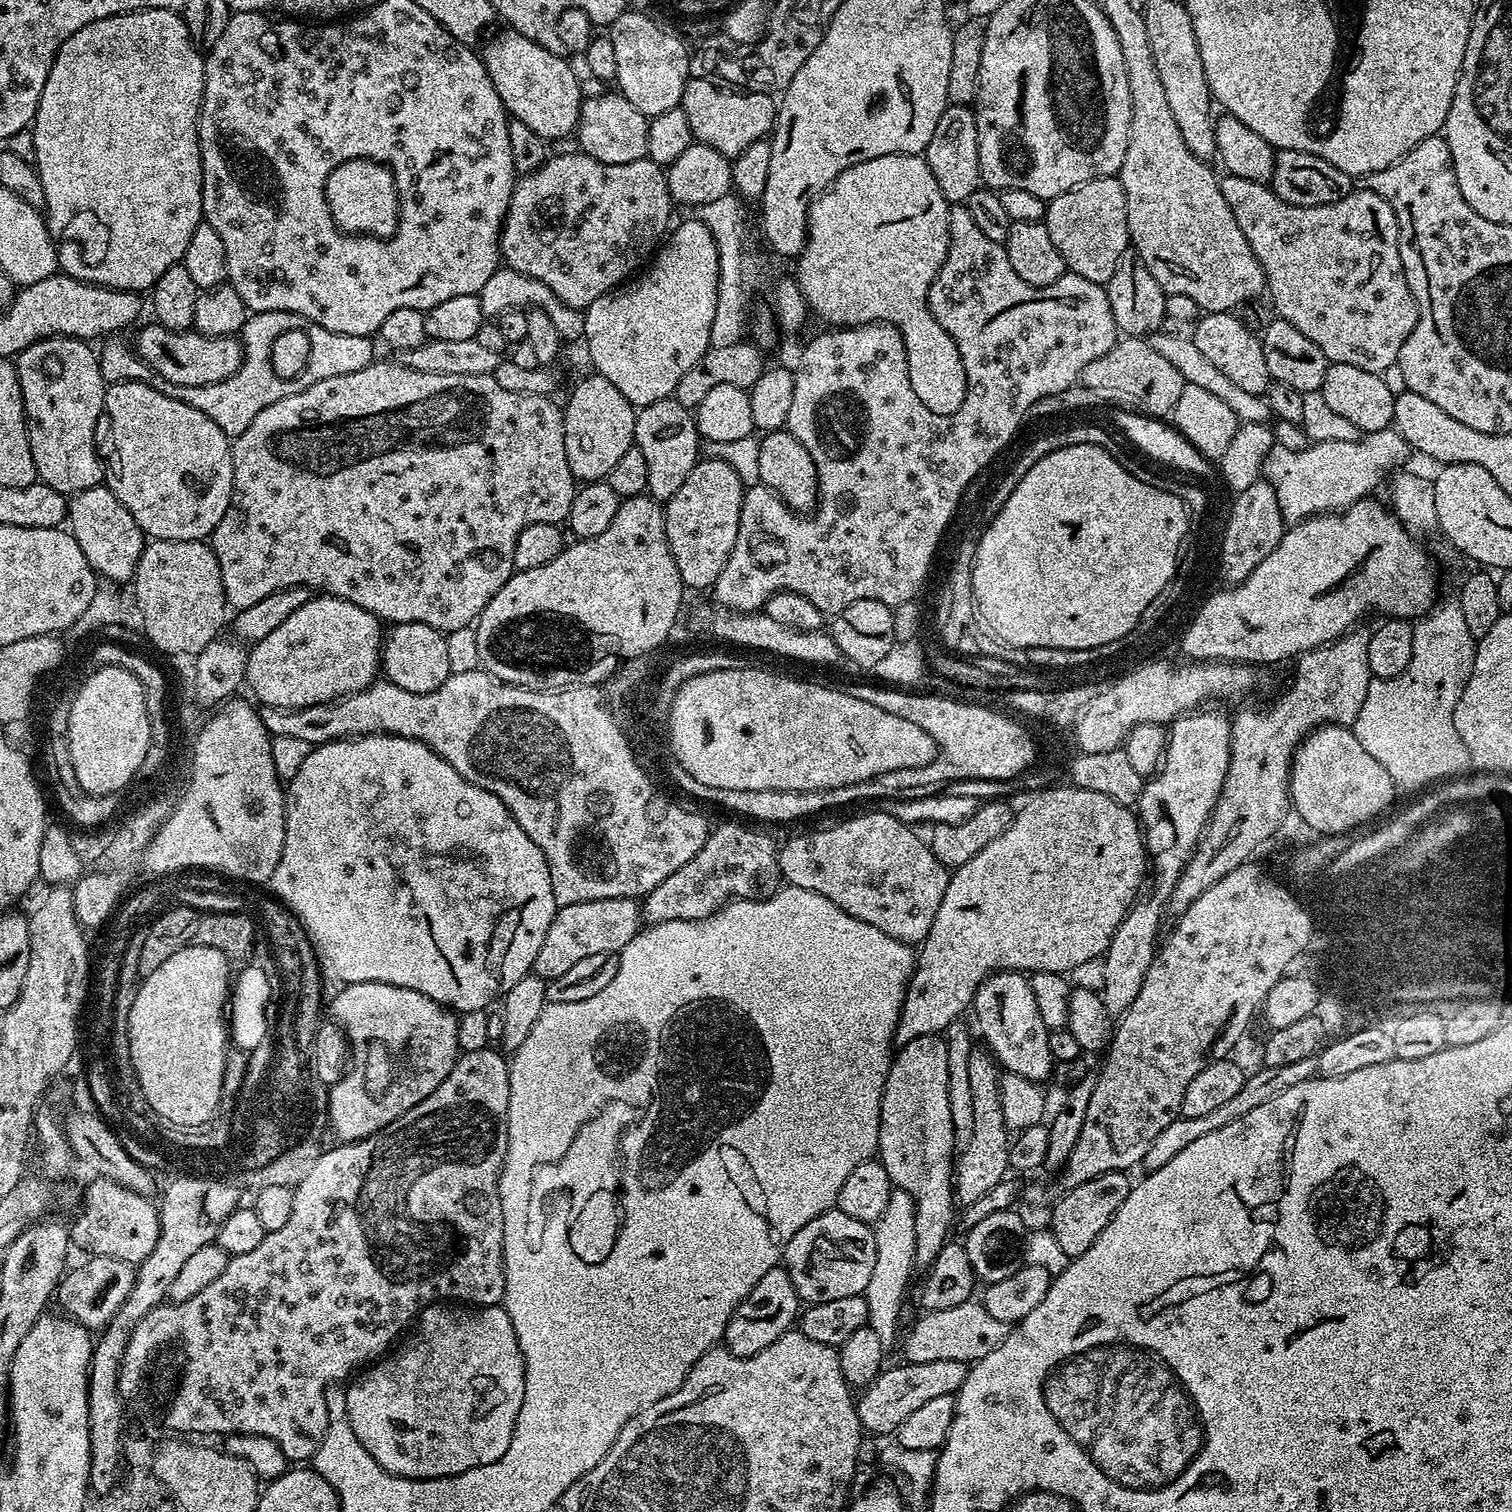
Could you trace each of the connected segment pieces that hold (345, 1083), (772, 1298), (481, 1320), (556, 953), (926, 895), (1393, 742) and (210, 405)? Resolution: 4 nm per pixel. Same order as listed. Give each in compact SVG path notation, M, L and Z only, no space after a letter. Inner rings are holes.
M382 982L346 984L342 994L330 1000L330 1006L332 1006L331 1019L346 1035L347 1047L352 1050L357 1048L357 1062L360 1064L367 1062L367 1048L376 1055L372 1064L365 1066L364 1073L360 1073L358 1065L349 1063L343 1076L327 1089L328 1119L331 1128L341 1141L366 1138L382 1130L402 1114L406 1114L410 1106L422 1102L426 1094L430 1094L440 1085L442 1078L450 1074L450 1070L461 1055L458 1046L457 1013L445 1008L443 1004L426 998L426 994L418 994L418 990Z
M777 1266L766 1270L766 1274L762 1274L762 1278L758 1278L758 1282L752 1287L750 1294L746 1294L746 1298L728 1319L722 1341L723 1347L735 1356L758 1354L758 1350L766 1350L766 1346L770 1346L770 1342L778 1342L778 1338L782 1338L782 1334L797 1323L801 1308L802 1301L794 1290L794 1282L790 1282L787 1268Z
M437 1302L428 1305L420 1313L415 1328L417 1336L409 1344L402 1345L403 1343L401 1343L395 1350L389 1351L387 1355L375 1361L371 1366L365 1367L347 1385L344 1393L346 1414L358 1442L362 1442L362 1446L366 1446L366 1450L370 1452L370 1458L374 1458L374 1462L378 1462L378 1466L382 1470L411 1480L433 1480L443 1476L453 1476L454 1474L462 1474L471 1468L486 1466L490 1462L498 1462L498 1458L502 1458L502 1454L506 1454L506 1450L512 1441L518 1410L522 1410L524 1391L526 1390L524 1359L522 1358L522 1350L518 1346L518 1338L514 1334L514 1326L510 1322L510 1314L506 1314L503 1306L479 1308L476 1306L453 1306L448 1302Z
M602 898L590 902L574 902L557 907L554 922L546 930L546 939L538 958L534 958L532 972L547 982L558 978L566 970L571 970L582 958L594 954L619 954L642 928L642 908L635 899Z
M873 810L852 816L833 828L820 828L781 843L781 877L793 888L822 894L846 914L878 926L882 934L909 946L919 945L934 926L934 914L946 894L949 869L934 858L915 827Z
M1459 599L1443 600L1412 624L1414 651L1410 653L1410 666L1389 680L1372 679L1370 690L1366 690L1366 702L1362 702L1358 718L1350 725L1366 754L1390 774L1397 789L1424 790L1441 780L1463 776L1470 768L1466 746L1462 746L1462 738L1458 738L1458 730L1454 730L1454 706L1470 678L1470 670L1474 670L1478 640L1466 626Z
M258 312L249 315L243 326L242 336L244 361L241 362L240 369L230 378L217 384L183 388L174 382L166 382L166 378L162 378L162 374L155 372L141 356L136 355L130 347L129 341L127 344L126 341L120 340L124 338L108 338L103 341L104 349L99 349L98 352L100 373L105 385L133 380L134 382L142 382L146 386L154 386L154 390L158 390L158 394L166 394L166 398L174 398L178 402L186 402L190 406L194 406L194 410L202 410L202 414L206 414L206 418L210 418L210 422L214 422L214 426L221 428L230 438L235 438L242 434L242 430L246 430L246 426L250 426L250 422L254 422L254 418L259 412L266 410L266 406L274 406L274 402L278 402L290 394L298 394L302 390L314 386L314 382L322 382L326 378L338 378L338 374L354 374L354 370L362 370L374 360L371 344L373 341L369 337L331 332L298 314L290 314L289 312Z

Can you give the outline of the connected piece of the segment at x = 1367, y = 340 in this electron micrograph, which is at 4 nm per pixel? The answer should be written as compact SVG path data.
M1227 174L1219 177L1222 198L1226 198L1226 206L1230 206L1230 214L1234 214L1234 222L1238 222L1238 230L1246 234L1246 242L1250 242L1250 250L1254 250L1254 258L1264 271L1264 283L1266 285L1266 296L1272 299L1272 304L1276 307L1275 315L1281 320L1290 322L1297 330L1302 330L1318 350L1334 364L1345 364L1346 366L1358 366L1358 370L1370 370L1377 374L1387 373L1387 368L1397 363L1400 359L1400 351L1410 338L1410 334L1416 325L1418 310L1416 309L1416 299L1406 282L1406 274L1402 266L1400 257L1400 235L1398 234L1398 218L1394 218L1394 210L1388 200L1383 200L1378 194L1367 190L1354 190L1346 198L1338 202L1330 202L1326 206L1294 206L1282 198L1268 184L1250 182L1250 178L1238 178Z

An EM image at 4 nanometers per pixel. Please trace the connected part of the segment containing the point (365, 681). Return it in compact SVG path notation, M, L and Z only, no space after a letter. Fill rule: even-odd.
M327 594L313 595L312 599L306 602L306 606L298 606L298 610L294 610L294 614L290 614L290 618L286 618L286 622L282 622L282 626L278 626L278 630L273 630L271 634L266 634L266 638L255 641L251 645L248 654L247 687L252 687L252 692L261 700L261 705L270 708L291 710L294 708L307 708L309 704L331 704L333 700L341 696L349 696L351 692L367 688L369 684L377 679L382 668L382 631L380 632L380 628L382 628L382 621L374 614L362 610L362 606L354 606L354 602L346 602L342 598Z

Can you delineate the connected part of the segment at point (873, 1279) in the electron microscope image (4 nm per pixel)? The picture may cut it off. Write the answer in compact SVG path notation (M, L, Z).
M894 1190L890 1194L890 1202L886 1202L886 1210L882 1210L882 1218L878 1218L874 1225L876 1234L876 1253L874 1254L874 1274L870 1274L870 1282L862 1293L868 1301L867 1327L882 1338L885 1345L892 1346L897 1343L896 1327L900 1324L900 1312L896 1307L904 1300L904 1290L908 1286L908 1279L916 1268L914 1258L914 1218L916 1217L916 1204L910 1198L910 1194Z

